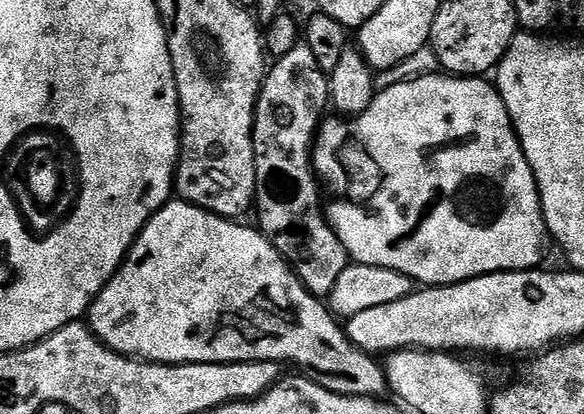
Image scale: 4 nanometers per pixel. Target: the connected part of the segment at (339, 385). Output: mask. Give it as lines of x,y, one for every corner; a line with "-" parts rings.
171,199
154,217
143,227
143,231
129,248
117,274
103,287
103,291
94,299
87,314
87,324
93,334
102,341
107,348
125,357
135,357
143,361
156,361
159,365
194,365
195,363
211,363
212,365
226,365
236,361
275,361
286,363
290,361
298,365
298,370
308,371
320,378
319,383
327,391
347,395
348,397
376,397
380,398
386,392
385,371
382,362
376,356
364,353
359,346
349,338
348,332
339,326
338,318
329,312
326,302
322,298
314,297
307,292
305,284
293,274
293,268
285,262
281,252
265,238
260,228
241,225
240,220
220,217
209,213
205,209
195,207
191,203
180,199

